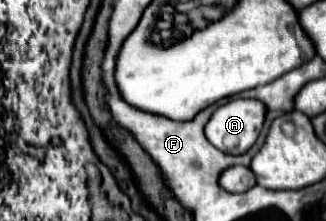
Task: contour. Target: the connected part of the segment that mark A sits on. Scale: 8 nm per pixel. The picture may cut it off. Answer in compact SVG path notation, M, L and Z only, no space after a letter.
M254 98L222 104L206 124L206 138L226 154L244 154L256 142L266 120L266 106Z

